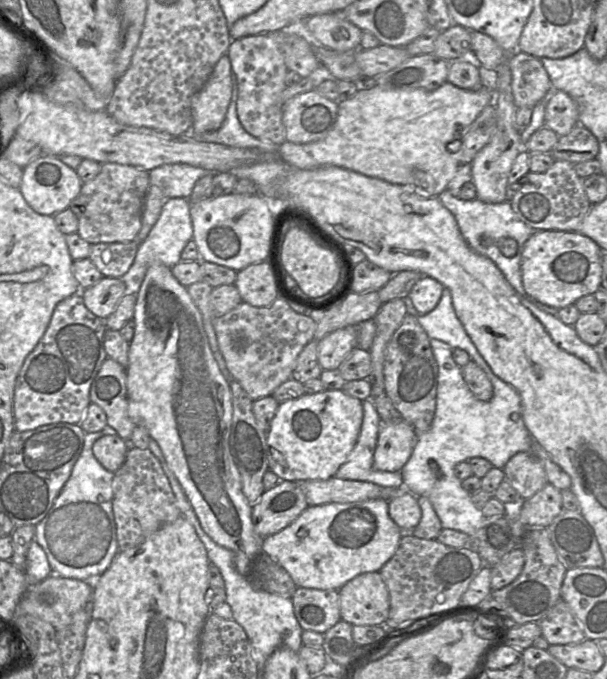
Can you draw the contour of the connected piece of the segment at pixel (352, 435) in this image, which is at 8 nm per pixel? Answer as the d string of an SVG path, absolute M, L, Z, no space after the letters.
M325 390L280 403L266 434L268 470L281 481L333 478L354 449L362 421L363 401L344 391Z

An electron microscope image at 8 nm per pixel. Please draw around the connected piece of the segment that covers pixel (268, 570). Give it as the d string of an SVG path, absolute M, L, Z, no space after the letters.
M264 552L252 561L246 578L255 588L290 599L298 588L287 571Z

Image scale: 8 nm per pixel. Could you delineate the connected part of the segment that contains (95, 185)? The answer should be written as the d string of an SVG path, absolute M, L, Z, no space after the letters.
M110 162L101 164L99 174L91 181L82 183L79 195L69 205L78 219L76 233L89 244L131 242L135 240L141 229L144 200L150 186L148 172L131 165Z

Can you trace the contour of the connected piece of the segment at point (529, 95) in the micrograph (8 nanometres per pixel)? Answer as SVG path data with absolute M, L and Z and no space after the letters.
M516 50L509 55L509 67L516 107L533 108L553 89L550 78L537 57Z

